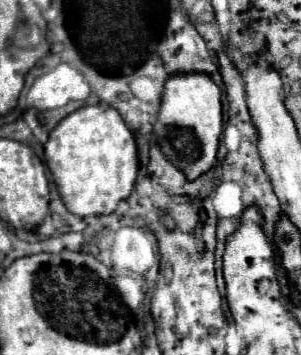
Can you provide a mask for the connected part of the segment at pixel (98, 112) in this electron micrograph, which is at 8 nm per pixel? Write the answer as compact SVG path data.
M108 104L82 106L68 114L50 132L44 144L44 157L62 202L76 216L110 214L134 190L138 174L136 142L118 110Z

